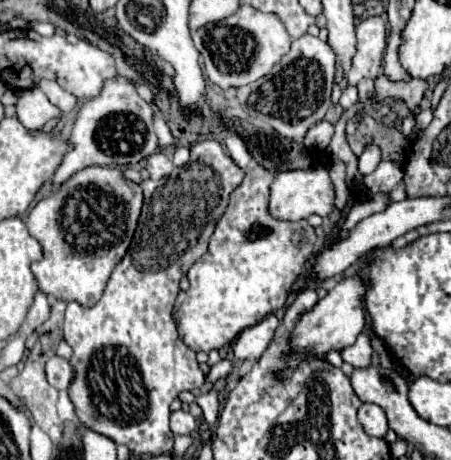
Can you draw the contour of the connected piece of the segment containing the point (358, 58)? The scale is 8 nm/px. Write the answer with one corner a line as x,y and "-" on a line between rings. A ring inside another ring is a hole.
380,16
364,18
356,26
356,54
348,70
348,84
358,86
362,78
376,78
382,72
382,52
386,48
386,24

